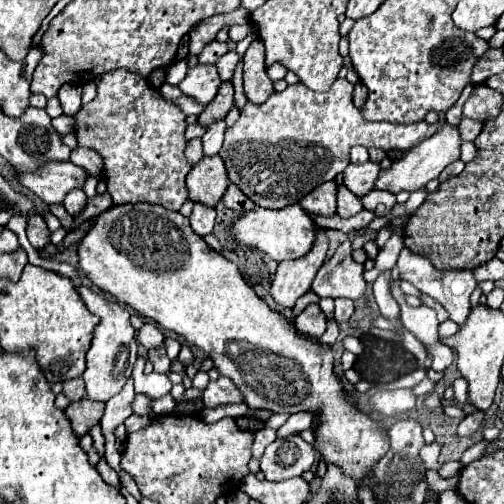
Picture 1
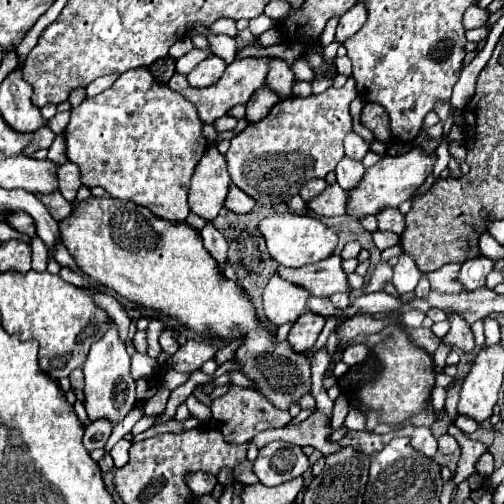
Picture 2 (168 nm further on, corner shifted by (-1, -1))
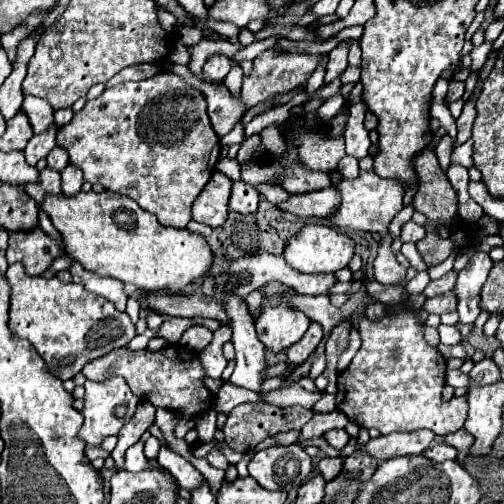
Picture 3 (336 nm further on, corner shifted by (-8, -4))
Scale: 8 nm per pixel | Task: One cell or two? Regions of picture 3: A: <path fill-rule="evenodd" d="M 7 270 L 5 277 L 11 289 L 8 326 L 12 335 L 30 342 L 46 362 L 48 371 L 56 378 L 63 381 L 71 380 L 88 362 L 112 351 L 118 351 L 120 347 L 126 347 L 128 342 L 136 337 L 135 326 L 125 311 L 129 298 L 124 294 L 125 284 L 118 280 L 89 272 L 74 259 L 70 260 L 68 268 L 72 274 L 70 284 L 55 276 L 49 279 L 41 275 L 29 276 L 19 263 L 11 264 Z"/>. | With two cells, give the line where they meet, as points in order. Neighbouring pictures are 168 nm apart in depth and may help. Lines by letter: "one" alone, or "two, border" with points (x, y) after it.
A: two, border (72, 283), (81, 284), (93, 293), (105, 297), (119, 310), (124, 311)

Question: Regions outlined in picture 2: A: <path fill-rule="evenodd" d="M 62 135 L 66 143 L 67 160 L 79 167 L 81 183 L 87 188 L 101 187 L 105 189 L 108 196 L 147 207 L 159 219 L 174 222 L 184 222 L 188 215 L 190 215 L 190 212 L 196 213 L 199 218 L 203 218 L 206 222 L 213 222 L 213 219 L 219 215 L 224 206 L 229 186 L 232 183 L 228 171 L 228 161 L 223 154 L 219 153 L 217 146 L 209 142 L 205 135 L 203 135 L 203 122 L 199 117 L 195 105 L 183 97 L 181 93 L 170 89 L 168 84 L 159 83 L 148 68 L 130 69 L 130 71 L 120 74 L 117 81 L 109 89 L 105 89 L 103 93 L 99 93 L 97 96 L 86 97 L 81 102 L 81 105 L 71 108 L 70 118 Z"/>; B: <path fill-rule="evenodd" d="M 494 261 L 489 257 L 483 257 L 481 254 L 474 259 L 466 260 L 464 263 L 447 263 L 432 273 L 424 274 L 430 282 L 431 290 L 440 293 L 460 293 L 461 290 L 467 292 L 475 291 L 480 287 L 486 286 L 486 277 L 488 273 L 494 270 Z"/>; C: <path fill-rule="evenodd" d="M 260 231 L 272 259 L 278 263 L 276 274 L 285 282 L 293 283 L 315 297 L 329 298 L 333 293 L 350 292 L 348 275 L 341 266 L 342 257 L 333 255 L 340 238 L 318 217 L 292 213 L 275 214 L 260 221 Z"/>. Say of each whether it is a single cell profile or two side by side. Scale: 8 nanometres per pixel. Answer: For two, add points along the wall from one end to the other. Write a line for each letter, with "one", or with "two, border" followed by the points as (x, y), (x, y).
A: two, border (211, 143), (200, 157), (190, 178), (187, 192), (187, 204), (190, 211)
B: two, border (461, 264), (456, 274), (456, 279), (462, 289)
C: two, border (332, 255), (323, 260), (299, 267), (278, 265)

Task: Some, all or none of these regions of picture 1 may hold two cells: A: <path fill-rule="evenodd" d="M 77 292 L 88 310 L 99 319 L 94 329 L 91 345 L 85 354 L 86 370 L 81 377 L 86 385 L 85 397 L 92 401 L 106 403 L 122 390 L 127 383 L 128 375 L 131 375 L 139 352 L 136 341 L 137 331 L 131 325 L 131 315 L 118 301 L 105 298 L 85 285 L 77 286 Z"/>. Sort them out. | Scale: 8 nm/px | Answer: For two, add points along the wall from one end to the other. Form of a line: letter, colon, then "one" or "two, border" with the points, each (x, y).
A: one

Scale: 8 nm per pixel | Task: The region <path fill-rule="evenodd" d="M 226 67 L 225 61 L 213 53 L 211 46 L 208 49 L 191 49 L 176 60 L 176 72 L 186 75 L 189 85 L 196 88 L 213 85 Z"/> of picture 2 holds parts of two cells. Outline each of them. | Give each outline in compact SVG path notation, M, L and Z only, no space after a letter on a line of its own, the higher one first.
M211 46L208 49L191 49L187 54L176 60L176 72L182 75L187 75L198 63L201 63L204 59L213 56L214 53L211 50Z
M217 55L204 59L193 68L186 76L191 87L203 88L213 85L220 79L225 68L228 67L225 61Z

